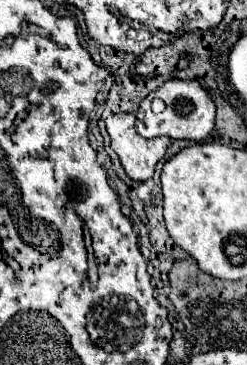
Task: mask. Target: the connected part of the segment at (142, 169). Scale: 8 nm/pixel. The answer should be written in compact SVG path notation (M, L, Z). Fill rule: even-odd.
M114 114L106 118L106 130L112 150L118 154L126 174L132 180L146 182L154 176L156 164L166 154L170 140L166 136L146 140L136 132L134 122L134 114Z

